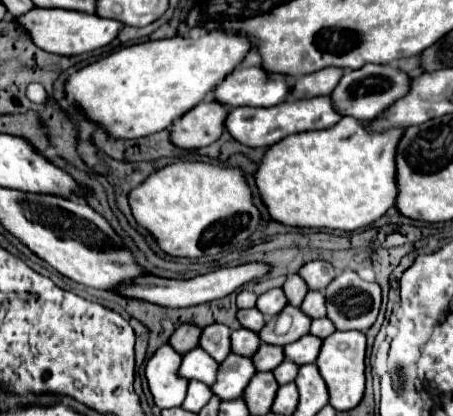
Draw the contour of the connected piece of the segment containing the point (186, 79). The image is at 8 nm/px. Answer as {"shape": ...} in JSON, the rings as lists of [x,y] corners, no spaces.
{"shape":[[[220,31],[202,35],[198,39],[172,37],[124,47],[70,75],[66,81],[66,101],[84,111],[86,119],[104,129],[112,139],[138,139],[152,135],[156,131],[168,129],[180,115],[184,115],[184,111],[190,111],[196,103],[210,99],[208,95],[212,95],[212,89],[240,65],[250,47],[252,43],[246,39],[246,35],[222,35]]]}

